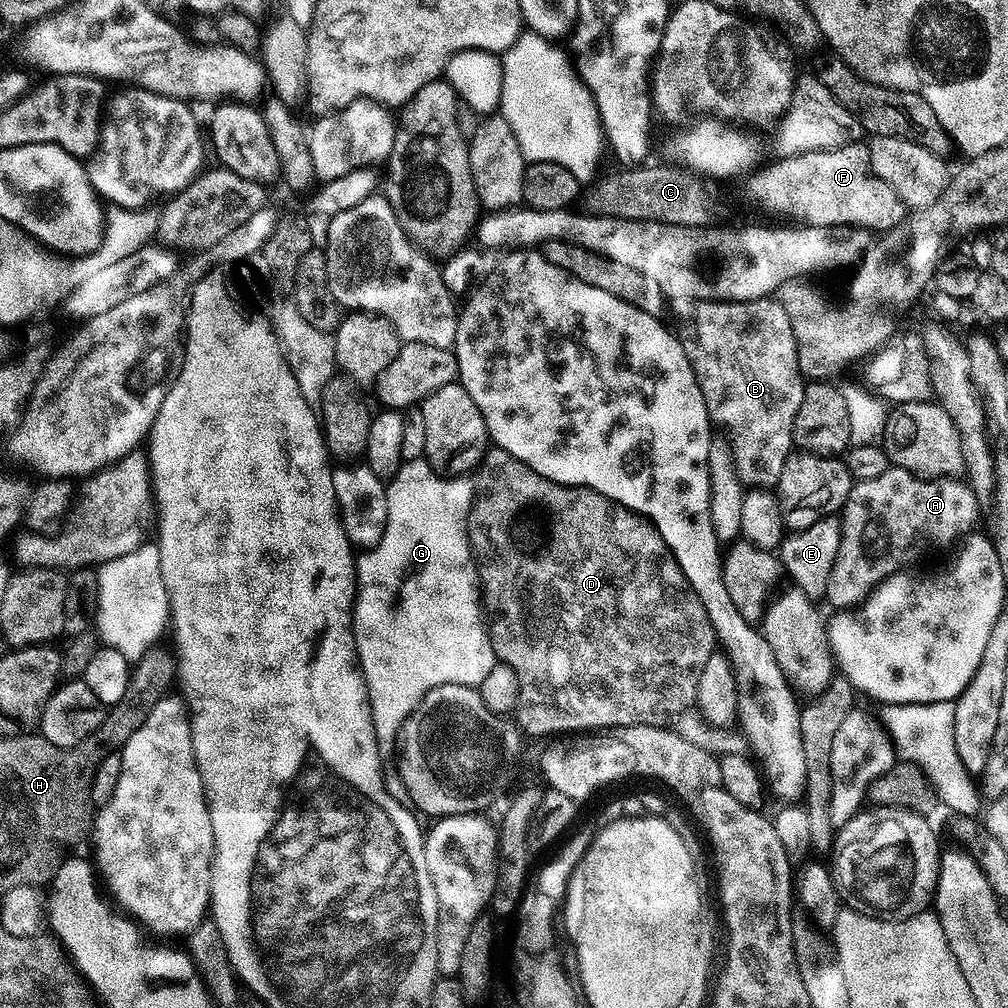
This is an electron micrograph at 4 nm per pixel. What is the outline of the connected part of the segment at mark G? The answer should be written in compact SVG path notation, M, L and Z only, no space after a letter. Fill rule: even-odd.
M405 460L401 463L396 475L387 481L388 497L386 498L386 526L380 541L371 548L361 551L355 557L356 593L352 601L352 642L356 651L356 658L360 674L363 677L364 689L368 696L368 709L371 712L372 730L376 739L376 747L381 757L393 755L394 745L397 743L400 727L412 711L420 705L420 700L434 686L447 684L471 684L479 686L482 678L490 674L497 664L496 655L488 641L488 630L485 617L482 615L482 593L480 591L480 575L476 572L476 561L472 558L472 547L468 545L468 511L472 508L474 499L474 484L467 475L442 476L435 472L428 461Z

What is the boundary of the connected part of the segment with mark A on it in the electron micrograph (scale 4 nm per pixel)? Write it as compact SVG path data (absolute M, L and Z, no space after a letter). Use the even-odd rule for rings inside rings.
M890 466L879 478L855 481L839 517L840 545L838 558L834 558L834 570L830 570L827 603L832 603L836 610L852 610L863 605L881 584L897 573L911 569L908 567L927 552L940 552L955 540L963 541L973 531L971 528L980 512L982 505L974 490L960 478L939 476L937 480L929 480L915 476L910 470Z

